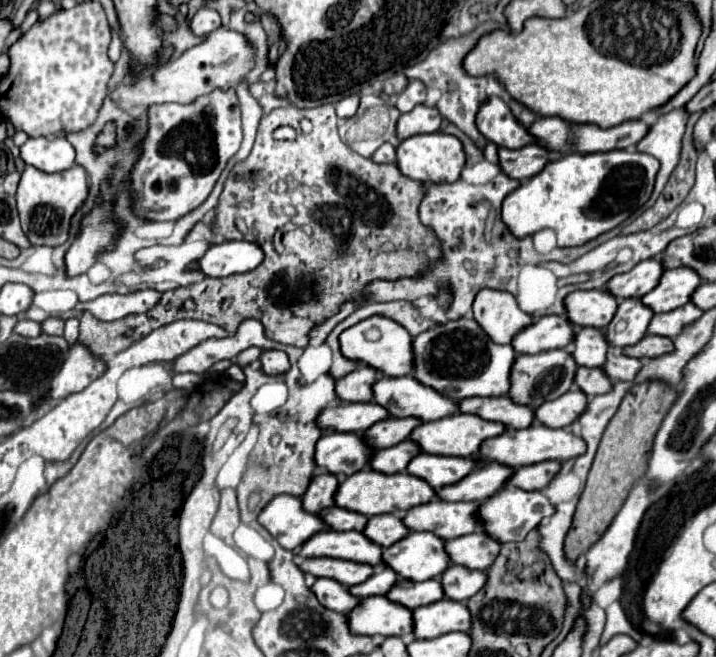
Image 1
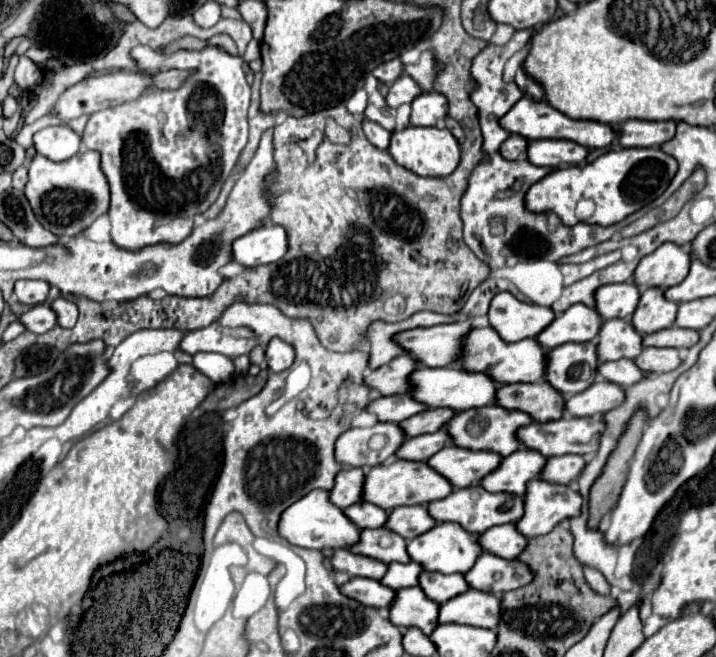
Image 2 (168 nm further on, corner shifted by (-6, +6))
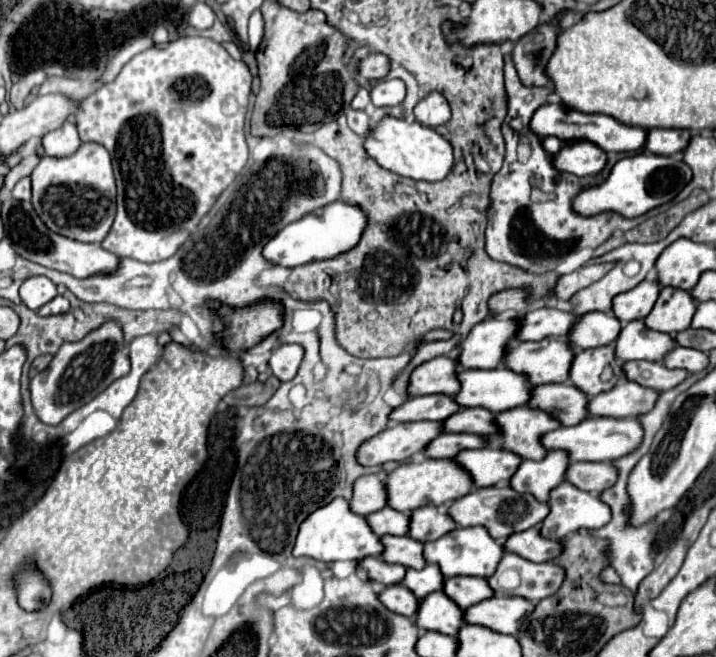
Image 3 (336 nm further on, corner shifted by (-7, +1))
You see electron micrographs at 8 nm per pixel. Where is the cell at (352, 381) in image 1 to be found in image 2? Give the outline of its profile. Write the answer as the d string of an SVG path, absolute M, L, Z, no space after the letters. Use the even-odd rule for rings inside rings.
M409 354L393 358L389 364L383 364L375 370L371 370L365 376L365 384L373 390L377 390L381 396L391 396L391 394L403 394L409 390L407 376L411 370L417 366L415 358Z

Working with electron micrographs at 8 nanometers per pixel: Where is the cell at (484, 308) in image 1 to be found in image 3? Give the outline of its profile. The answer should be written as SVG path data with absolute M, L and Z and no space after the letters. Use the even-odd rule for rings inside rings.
M542 307L532 313L526 313L520 323L518 339L520 341L540 341L544 337L568 337L570 329L576 323L574 313Z

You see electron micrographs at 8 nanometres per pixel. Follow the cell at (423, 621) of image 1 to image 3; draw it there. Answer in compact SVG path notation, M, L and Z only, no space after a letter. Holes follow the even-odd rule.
M490 597L470 609L466 609L466 621L474 625L484 625L498 633L516 635L520 621L534 609L534 603L524 597Z

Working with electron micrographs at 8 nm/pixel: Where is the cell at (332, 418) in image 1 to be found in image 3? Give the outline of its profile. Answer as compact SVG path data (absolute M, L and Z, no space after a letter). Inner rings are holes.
M424 395L412 397L402 407L396 407L390 415L392 421L444 421L452 413L460 411L450 395Z

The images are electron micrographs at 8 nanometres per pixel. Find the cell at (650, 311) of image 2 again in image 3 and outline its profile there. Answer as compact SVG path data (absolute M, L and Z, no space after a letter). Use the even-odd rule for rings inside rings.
M664 287L644 323L648 325L648 329L660 329L662 333L680 333L690 327L694 313L696 301L688 291Z

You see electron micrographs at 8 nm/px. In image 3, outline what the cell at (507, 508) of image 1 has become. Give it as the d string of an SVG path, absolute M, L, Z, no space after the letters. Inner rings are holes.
M564 481L556 489L552 489L548 505L550 505L550 515L542 521L542 527L540 527L542 535L548 539L564 539L568 533L576 533L580 529L590 529L590 531L600 529L612 517L608 505L600 497L596 497L588 491L582 491L568 481Z

